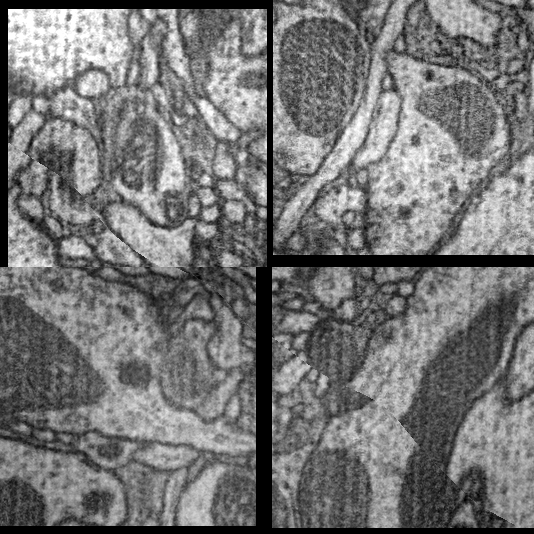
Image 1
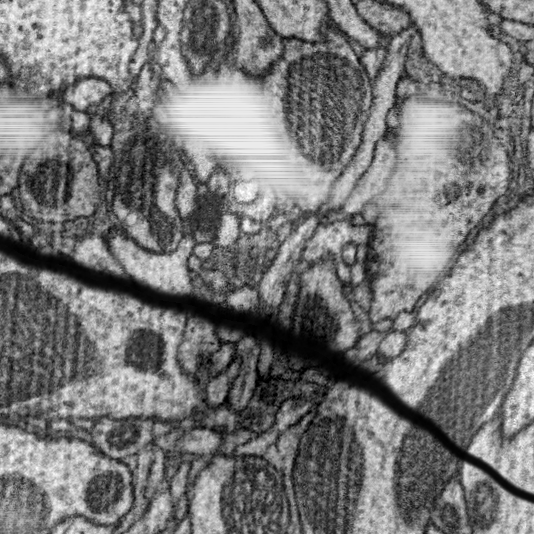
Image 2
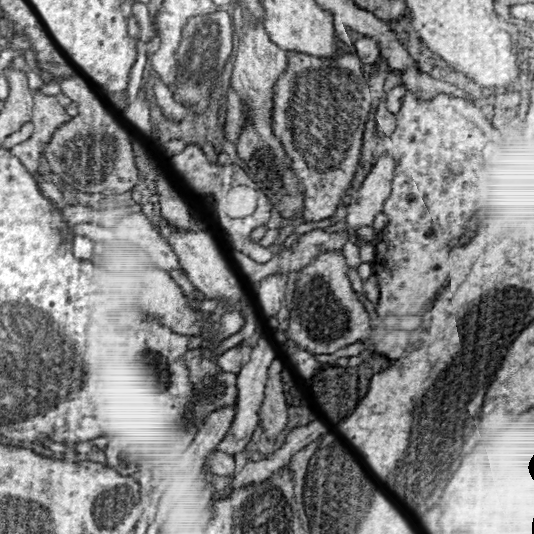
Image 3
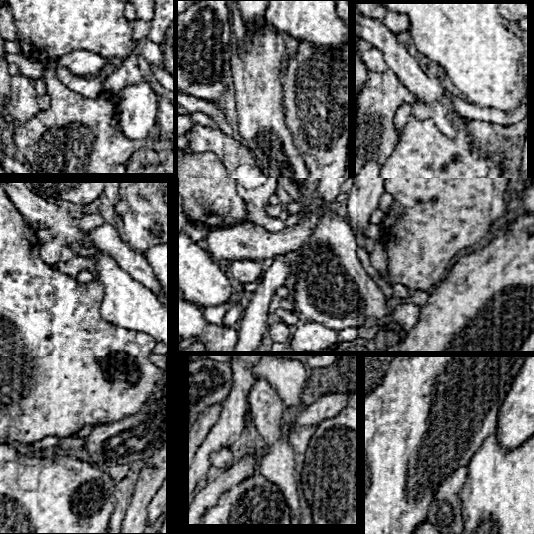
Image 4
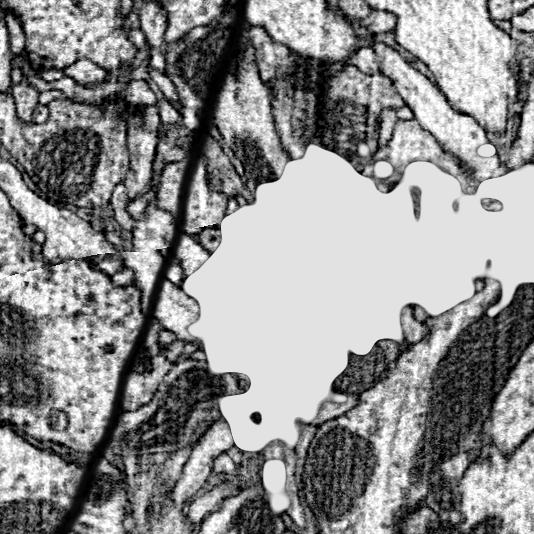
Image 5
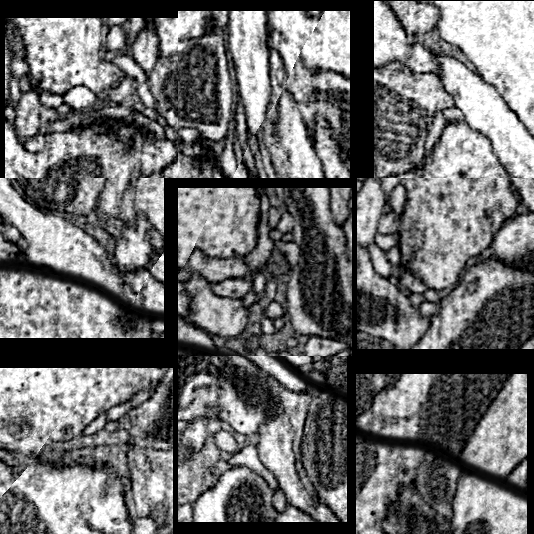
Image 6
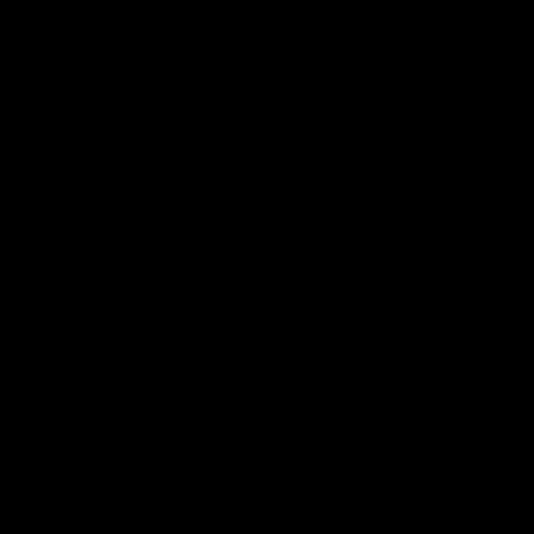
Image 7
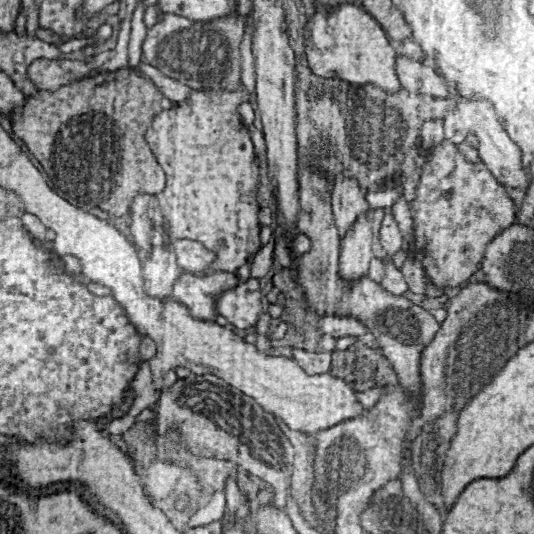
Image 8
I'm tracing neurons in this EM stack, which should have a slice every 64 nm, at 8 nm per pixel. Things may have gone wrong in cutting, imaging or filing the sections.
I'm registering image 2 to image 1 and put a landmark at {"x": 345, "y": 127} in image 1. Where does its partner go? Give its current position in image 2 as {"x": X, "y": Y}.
{"x": 347, "y": 158}

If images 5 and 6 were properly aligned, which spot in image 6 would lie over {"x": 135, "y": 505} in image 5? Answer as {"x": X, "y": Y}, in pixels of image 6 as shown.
{"x": 135, "y": 504}

